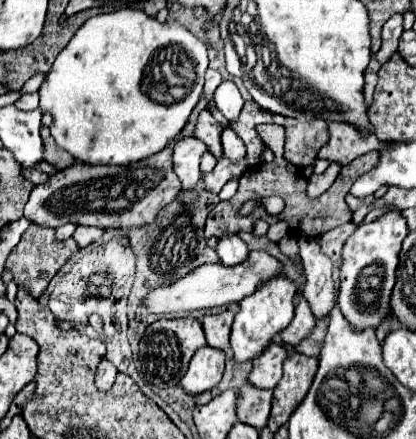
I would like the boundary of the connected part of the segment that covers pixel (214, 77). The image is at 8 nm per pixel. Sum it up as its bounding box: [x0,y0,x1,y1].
[204,69,222,111]

